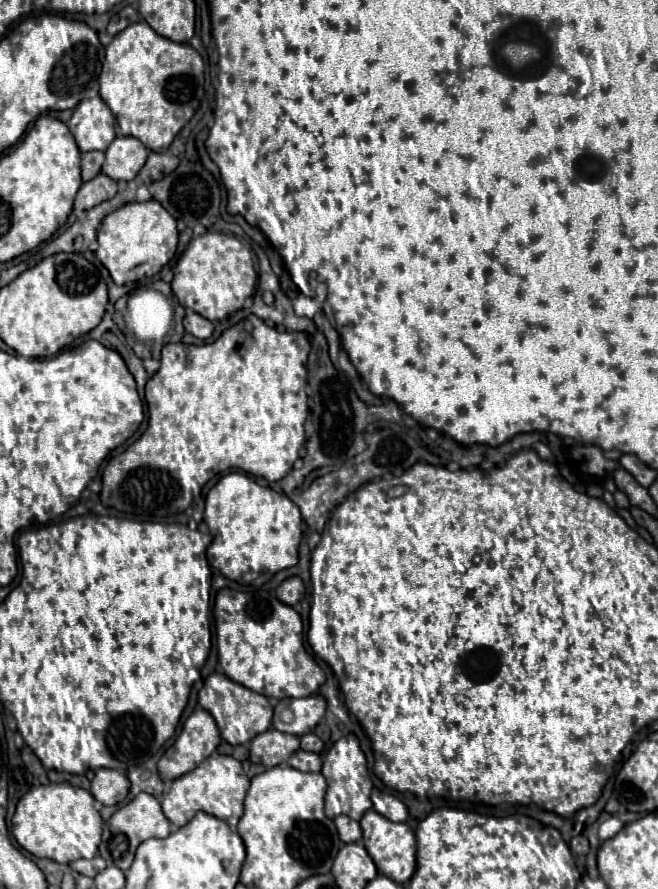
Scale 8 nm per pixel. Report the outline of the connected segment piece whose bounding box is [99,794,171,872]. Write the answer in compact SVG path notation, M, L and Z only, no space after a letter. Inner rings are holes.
M139 794L129 804L119 808L111 816L111 820L105 824L103 842L99 846L99 852L109 864L127 872L133 858L135 858L135 850L141 842L145 842L149 838L165 838L165 836L169 836L169 832L171 832L171 826L169 826L169 820L165 818L165 814L161 810L159 800L153 798L151 794Z

